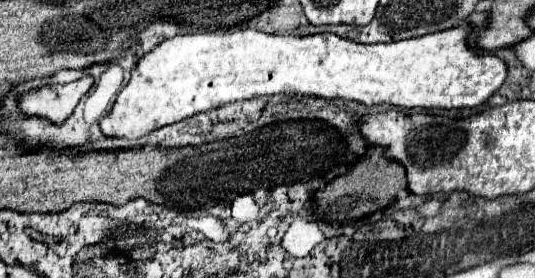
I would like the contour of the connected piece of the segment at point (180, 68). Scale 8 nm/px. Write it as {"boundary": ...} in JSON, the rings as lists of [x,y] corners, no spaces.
{"boundary":[[[456,26],[442,32],[400,42],[358,44],[336,34],[312,36],[274,36],[258,30],[240,30],[234,34],[186,34],[160,42],[132,70],[130,82],[118,92],[108,116],[100,128],[106,136],[140,138],[168,124],[182,122],[194,114],[218,106],[272,94],[318,96],[326,100],[354,100],[364,106],[392,104],[398,108],[476,108],[484,104],[506,80],[508,64],[492,54],[476,54],[468,46],[472,26]]]}

